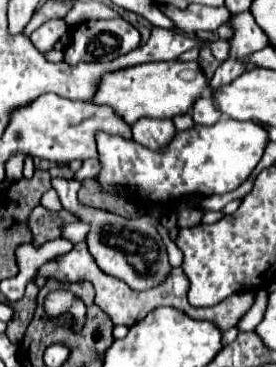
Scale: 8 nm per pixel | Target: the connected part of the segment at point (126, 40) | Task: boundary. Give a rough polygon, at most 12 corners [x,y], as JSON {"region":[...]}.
{"region":[[125,19],[75,27],[65,63],[107,63],[139,47]]}

